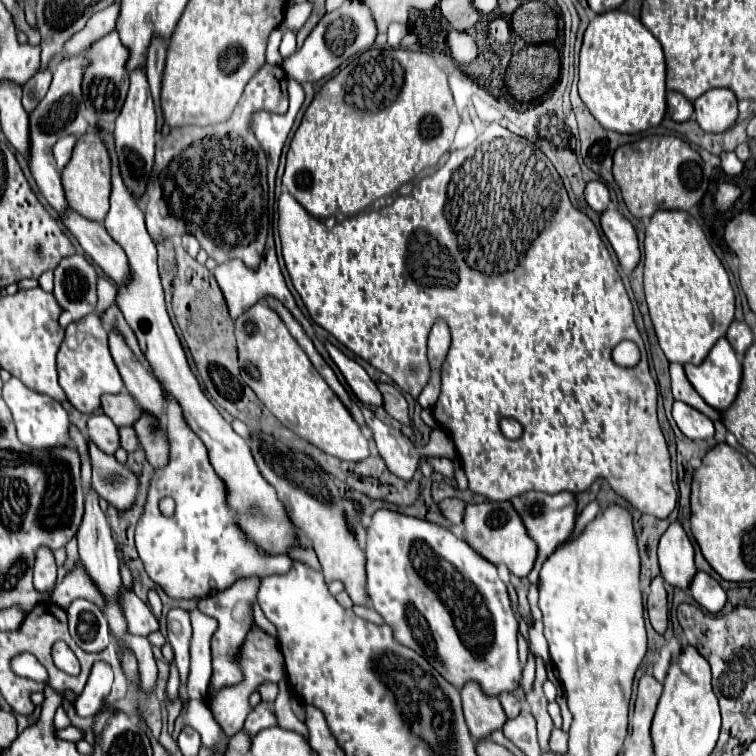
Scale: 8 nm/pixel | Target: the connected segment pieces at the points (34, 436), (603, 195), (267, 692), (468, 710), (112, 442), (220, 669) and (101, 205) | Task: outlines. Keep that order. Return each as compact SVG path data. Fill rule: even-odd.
M11 378L3 384L3 400L13 414L17 436L25 446L37 448L37 450L51 450L55 446L67 446L69 444L67 410L59 402L55 402L51 396L33 392L19 378Z
M595 180L595 182L589 182L589 184L587 184L587 188L585 188L585 200L587 200L587 204L589 204L597 214L601 214L601 212L607 210L611 198L609 198L607 186L605 186L603 182Z
M267 682L267 684L261 684L261 686L257 688L257 692L261 694L261 698L263 698L265 702L273 704L273 702L275 702L275 698L277 698L277 692L279 692L279 688L277 688L277 684L273 684L273 682Z
M467 684L467 688L461 690L461 700L465 720L473 738L485 740L491 736L491 732L501 730L505 726L507 716L501 708L499 698L483 696L483 692L479 692L479 684Z
M93 414L87 420L87 436L105 454L113 454L119 448L117 426L105 414Z
M259 576L239 578L225 592L219 592L219 594L207 596L207 598L201 598L199 604L197 604L197 608L203 614L207 614L211 618L217 618L217 622L219 622L219 628L213 634L213 640L211 640L211 650L213 650L213 676L211 676L211 682L209 682L209 692L217 692L217 690L221 690L225 686L243 682L243 672L241 672L241 668L235 662L237 662L237 652L239 652L241 644L245 642L245 636L255 626L255 620L253 620L253 604L257 600L259 582L261 582Z
M87 130L83 136L77 138L77 144L73 148L71 160L61 172L61 182L65 190L65 198L75 212L81 216L87 216L87 220L103 222L107 208L109 208L109 194L111 194L111 160L105 144L99 140L95 130Z

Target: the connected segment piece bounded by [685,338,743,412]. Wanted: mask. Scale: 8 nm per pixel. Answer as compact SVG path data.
M721 338L713 350L709 352L707 360L699 366L685 366L687 378L697 390L697 394L715 410L727 410L733 400L737 398L743 366L737 358L737 352L729 344L727 338Z

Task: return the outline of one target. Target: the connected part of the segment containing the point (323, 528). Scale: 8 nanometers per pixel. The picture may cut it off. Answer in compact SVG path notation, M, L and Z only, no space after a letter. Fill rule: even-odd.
M251 430L249 448L257 462L263 478L277 490L279 500L283 500L287 514L291 516L295 528L313 544L313 550L321 562L325 582L341 580L351 600L361 606L369 606L369 596L365 588L365 554L359 548L355 534L347 528L345 522L345 500L339 494L333 478L323 472L309 456L303 452L291 450L283 442L275 440L263 430Z

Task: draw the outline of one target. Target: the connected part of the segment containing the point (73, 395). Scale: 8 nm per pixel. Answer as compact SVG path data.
M89 314L83 320L71 322L65 328L65 338L57 352L57 370L59 370L59 384L65 390L67 400L83 414L93 414L99 410L101 394L121 392L123 380L117 372L117 366L107 346L107 330L103 328L97 314Z

